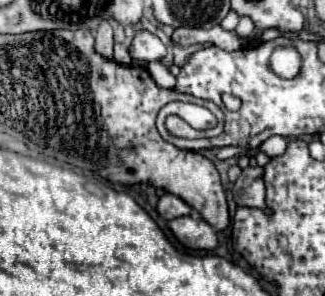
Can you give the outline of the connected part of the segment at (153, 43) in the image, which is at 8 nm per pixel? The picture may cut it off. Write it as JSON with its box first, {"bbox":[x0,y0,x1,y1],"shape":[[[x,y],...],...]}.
{"bbox":[127,30,165,62],"shape":[[[147,30],[135,32],[127,50],[133,60],[141,60],[141,62],[161,60],[165,56],[165,44],[155,34],[151,34]]]}

